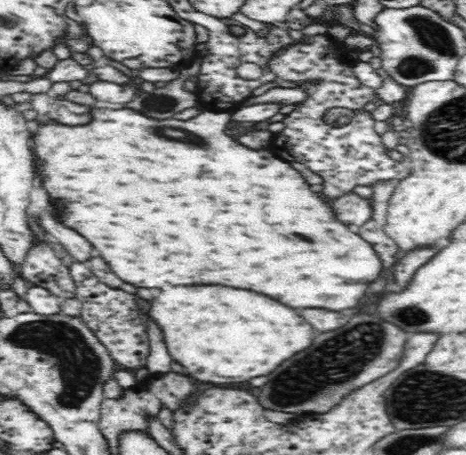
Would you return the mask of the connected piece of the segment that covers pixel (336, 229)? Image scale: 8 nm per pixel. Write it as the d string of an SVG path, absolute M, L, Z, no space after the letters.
M98 108L94 109L94 121L90 123L90 125L84 125L84 127L64 127L64 125L58 125L58 123L44 123L44 121L38 122L38 127L40 127L40 131L36 131L38 133L38 139L33 139L34 141L38 141L38 155L44 159L44 175L46 175L46 191L50 193L50 197L54 197L54 199L60 199L60 201L64 201L64 205L66 205L66 223L70 223L70 227L74 227L80 235L84 235L98 251L100 251L100 255L102 255L102 259L112 267L112 271L122 279L122 281L126 281L126 283L132 283L132 285L136 285L136 287L148 287L148 289L160 289L160 287L166 287L166 285L194 285L194 283L210 283L210 285L228 285L228 287L238 287L238 289L248 289L248 291L256 291L256 293L262 293L262 295L268 295L270 299L274 299L274 301L278 301L278 303L284 303L284 305L288 305L288 307L292 307L292 309L328 309L328 311L342 311L342 309L350 309L350 307L356 307L358 305L358 301L360 301L360 297L366 293L366 289L368 289L368 285L372 283L372 281L376 281L378 277L380 277L380 271L382 271L382 261L380 261L380 257L376 255L376 251L372 249L372 245L368 243L368 241L364 241L360 235L356 235L356 233L352 233L350 231L350 227L346 225L346 223L342 223L338 217L336 217L336 213L334 213L334 209L332 209L332 205L326 201L326 197L322 195L322 193L316 193L316 191L312 191L312 187L306 183L306 179L296 171L296 169L292 169L292 165L290 163L286 163L286 161L282 161L282 159L278 159L278 157L274 157L270 151L266 151L266 149L248 149L248 147L244 147L242 143L236 143L232 137L228 137L224 131L226 131L226 125L230 123L230 115L228 113L212 113L212 111L204 111L204 113L200 113L198 117L194 117L192 121L176 121L176 119L164 119L164 121L156 121L156 119L148 119L148 117L144 117L144 115L136 115L134 111L130 111L130 109L120 109L120 111L98 111Z

